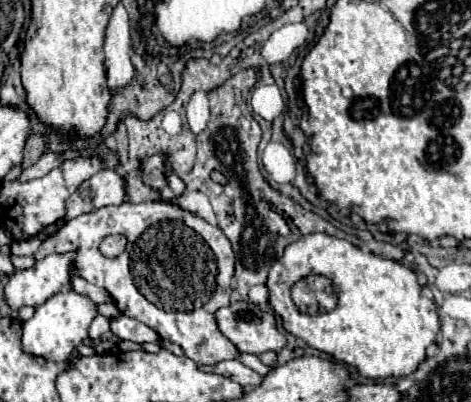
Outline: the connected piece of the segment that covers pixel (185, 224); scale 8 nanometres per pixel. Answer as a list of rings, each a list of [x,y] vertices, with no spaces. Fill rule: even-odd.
[[[123,202],[121,206],[107,206],[83,214],[65,222],[53,236],[41,242],[35,260],[43,260],[51,254],[73,252],[73,276],[81,276],[87,282],[105,288],[115,306],[129,318],[135,318],[153,328],[161,338],[179,344],[187,358],[197,364],[217,364],[221,360],[237,358],[239,350],[219,332],[215,324],[215,310],[229,304],[231,280],[233,280],[233,250],[225,234],[205,222],[203,218],[181,210],[177,204],[165,202]],[[109,234],[125,234],[127,250],[117,258],[105,258],[99,252],[99,244]]]

